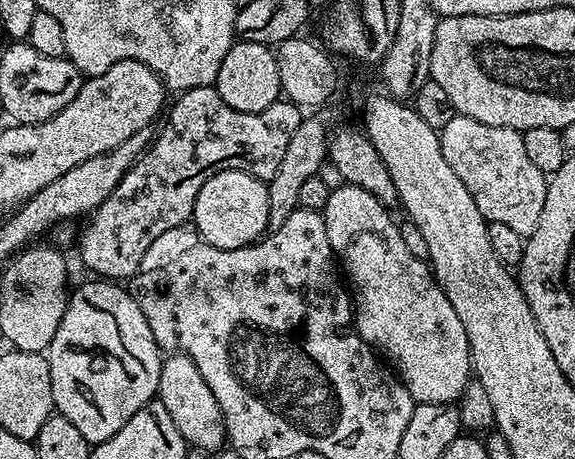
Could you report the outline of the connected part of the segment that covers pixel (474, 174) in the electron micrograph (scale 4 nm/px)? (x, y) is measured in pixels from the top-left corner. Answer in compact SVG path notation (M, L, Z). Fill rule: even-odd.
M458 115L450 119L450 123L446 123L444 129L439 130L439 135L446 163L450 163L454 175L462 179L466 191L470 191L470 199L474 199L478 211L482 211L484 220L503 223L505 227L518 231L518 235L528 238L534 227L538 227L538 219L542 219L542 207L546 203L549 178L542 171L538 171L538 167L534 167L530 154L526 152L523 134L516 129L490 127L486 123L478 123L478 119Z

